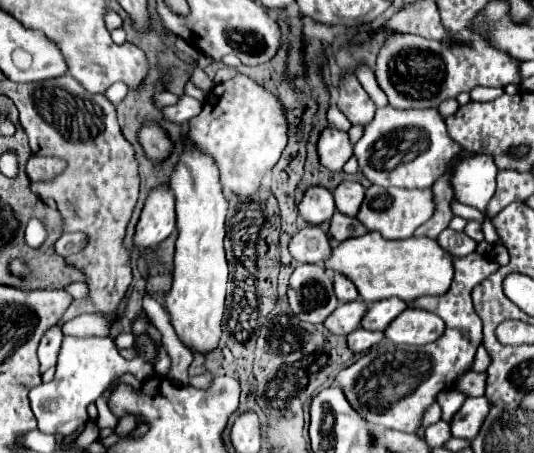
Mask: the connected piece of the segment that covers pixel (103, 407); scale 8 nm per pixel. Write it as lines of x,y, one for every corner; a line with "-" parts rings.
102,395
102,397
96,401
96,407
98,407
98,419
96,419
96,423
98,423
100,429
102,429
102,427
116,427
116,423
118,423
118,419
116,419
116,417
112,415
112,411
108,409
106,401
108,401
106,395

